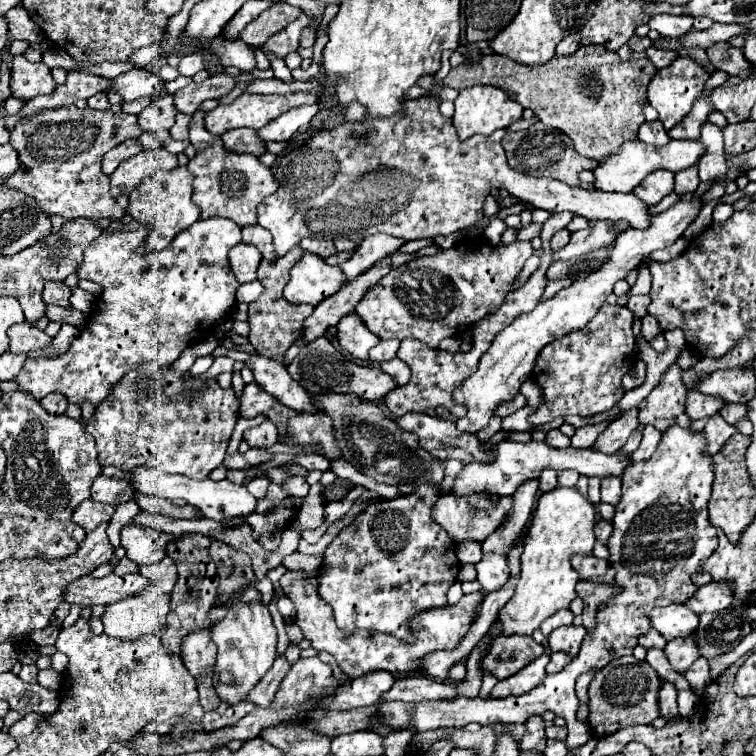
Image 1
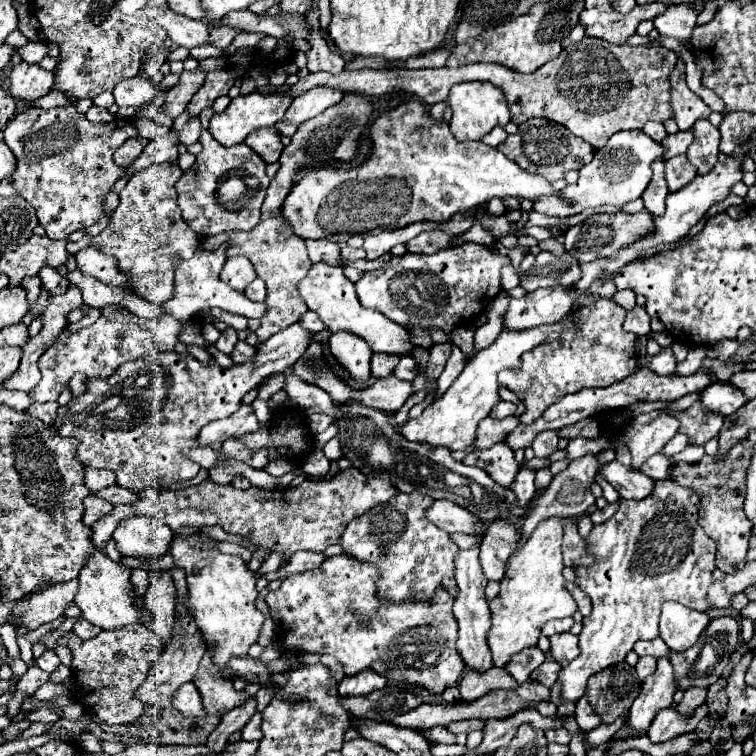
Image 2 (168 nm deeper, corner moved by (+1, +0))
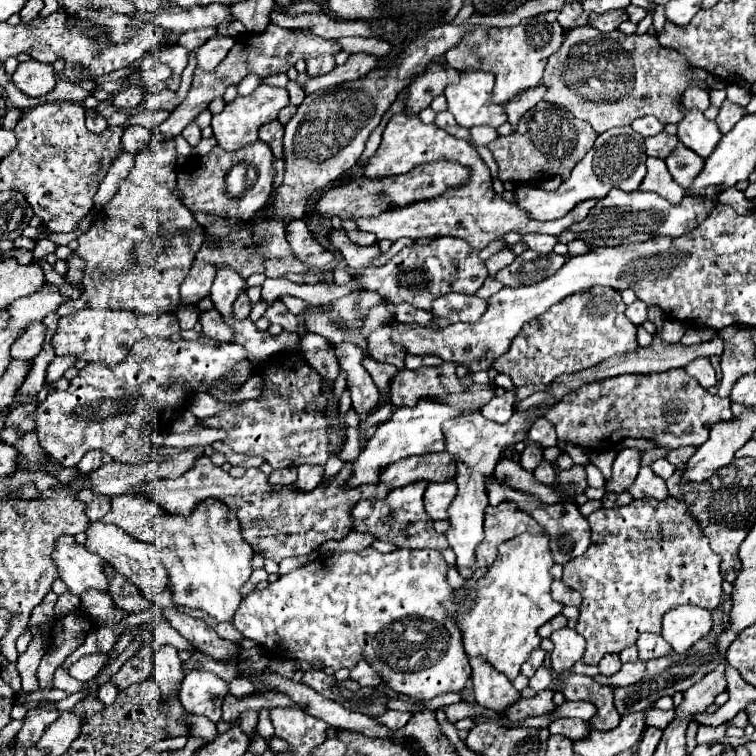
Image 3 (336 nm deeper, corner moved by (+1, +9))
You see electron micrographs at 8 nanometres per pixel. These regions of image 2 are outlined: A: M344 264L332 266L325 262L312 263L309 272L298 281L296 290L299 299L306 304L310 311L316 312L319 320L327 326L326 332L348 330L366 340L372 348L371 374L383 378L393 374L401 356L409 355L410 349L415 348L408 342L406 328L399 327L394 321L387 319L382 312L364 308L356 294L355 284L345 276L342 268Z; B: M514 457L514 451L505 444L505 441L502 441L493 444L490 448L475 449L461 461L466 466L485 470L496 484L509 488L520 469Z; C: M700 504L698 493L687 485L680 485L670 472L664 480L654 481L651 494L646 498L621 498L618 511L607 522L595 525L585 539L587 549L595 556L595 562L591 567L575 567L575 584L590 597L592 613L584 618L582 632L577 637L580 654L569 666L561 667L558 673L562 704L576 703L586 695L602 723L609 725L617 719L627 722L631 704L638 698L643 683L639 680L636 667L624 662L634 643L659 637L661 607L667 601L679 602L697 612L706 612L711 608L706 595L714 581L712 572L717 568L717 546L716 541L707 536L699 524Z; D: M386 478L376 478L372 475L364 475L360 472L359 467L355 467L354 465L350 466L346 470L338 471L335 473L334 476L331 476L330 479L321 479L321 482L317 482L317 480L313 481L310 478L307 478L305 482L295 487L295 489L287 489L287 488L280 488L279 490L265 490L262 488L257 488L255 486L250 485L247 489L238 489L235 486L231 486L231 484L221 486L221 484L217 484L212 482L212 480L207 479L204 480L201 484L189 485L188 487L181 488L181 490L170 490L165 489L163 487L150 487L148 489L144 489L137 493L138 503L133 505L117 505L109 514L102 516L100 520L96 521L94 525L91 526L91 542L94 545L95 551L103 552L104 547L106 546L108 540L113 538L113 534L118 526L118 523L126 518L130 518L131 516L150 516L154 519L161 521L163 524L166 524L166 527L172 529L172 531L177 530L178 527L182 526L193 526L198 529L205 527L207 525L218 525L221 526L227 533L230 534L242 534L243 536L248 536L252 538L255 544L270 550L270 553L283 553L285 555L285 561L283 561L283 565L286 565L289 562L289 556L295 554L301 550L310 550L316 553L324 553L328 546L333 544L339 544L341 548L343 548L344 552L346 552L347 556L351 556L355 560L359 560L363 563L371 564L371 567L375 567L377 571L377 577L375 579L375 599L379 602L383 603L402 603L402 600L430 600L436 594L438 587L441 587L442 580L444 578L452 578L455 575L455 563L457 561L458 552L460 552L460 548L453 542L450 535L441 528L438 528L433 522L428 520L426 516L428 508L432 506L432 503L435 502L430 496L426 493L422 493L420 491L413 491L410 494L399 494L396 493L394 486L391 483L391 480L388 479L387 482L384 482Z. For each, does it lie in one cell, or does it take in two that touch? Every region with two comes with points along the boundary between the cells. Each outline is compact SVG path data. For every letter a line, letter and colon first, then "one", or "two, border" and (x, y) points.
A: two, border (373, 352), (394, 353), (399, 357)
B: one
C: two, border (623, 662), (609, 665), (596, 672), (587, 681), (585, 694)
D: two, border (396, 493), (386, 501), (370, 507), (355, 517), (338, 537), (339, 543)

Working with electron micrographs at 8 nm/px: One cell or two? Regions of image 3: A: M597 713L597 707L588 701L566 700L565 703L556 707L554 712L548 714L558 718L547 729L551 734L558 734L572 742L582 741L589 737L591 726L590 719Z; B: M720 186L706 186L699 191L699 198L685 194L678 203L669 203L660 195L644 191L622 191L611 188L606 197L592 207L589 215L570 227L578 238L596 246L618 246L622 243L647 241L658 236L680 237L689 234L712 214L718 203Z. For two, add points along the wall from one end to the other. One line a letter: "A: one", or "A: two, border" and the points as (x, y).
A: two, border (558, 718), (577, 717), (588, 722)
B: one

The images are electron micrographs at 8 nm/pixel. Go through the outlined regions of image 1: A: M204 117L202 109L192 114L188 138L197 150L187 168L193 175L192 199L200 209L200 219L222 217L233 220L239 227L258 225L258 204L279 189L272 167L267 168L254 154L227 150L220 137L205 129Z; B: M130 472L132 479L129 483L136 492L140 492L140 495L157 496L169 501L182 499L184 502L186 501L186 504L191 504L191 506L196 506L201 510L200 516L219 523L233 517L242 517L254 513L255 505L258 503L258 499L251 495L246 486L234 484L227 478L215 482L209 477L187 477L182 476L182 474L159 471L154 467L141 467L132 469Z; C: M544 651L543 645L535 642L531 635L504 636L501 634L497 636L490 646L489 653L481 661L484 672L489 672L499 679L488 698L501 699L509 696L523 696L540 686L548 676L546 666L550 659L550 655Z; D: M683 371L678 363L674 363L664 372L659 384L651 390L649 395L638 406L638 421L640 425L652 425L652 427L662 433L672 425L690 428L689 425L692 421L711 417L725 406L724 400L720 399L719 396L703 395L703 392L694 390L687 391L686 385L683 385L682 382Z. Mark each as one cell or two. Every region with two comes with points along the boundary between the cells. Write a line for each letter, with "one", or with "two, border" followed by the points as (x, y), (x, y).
A: one
B: one
C: two, border (544, 653), (509, 677), (499, 681)
D: two, border (688, 391), (683, 408), (691, 421)

